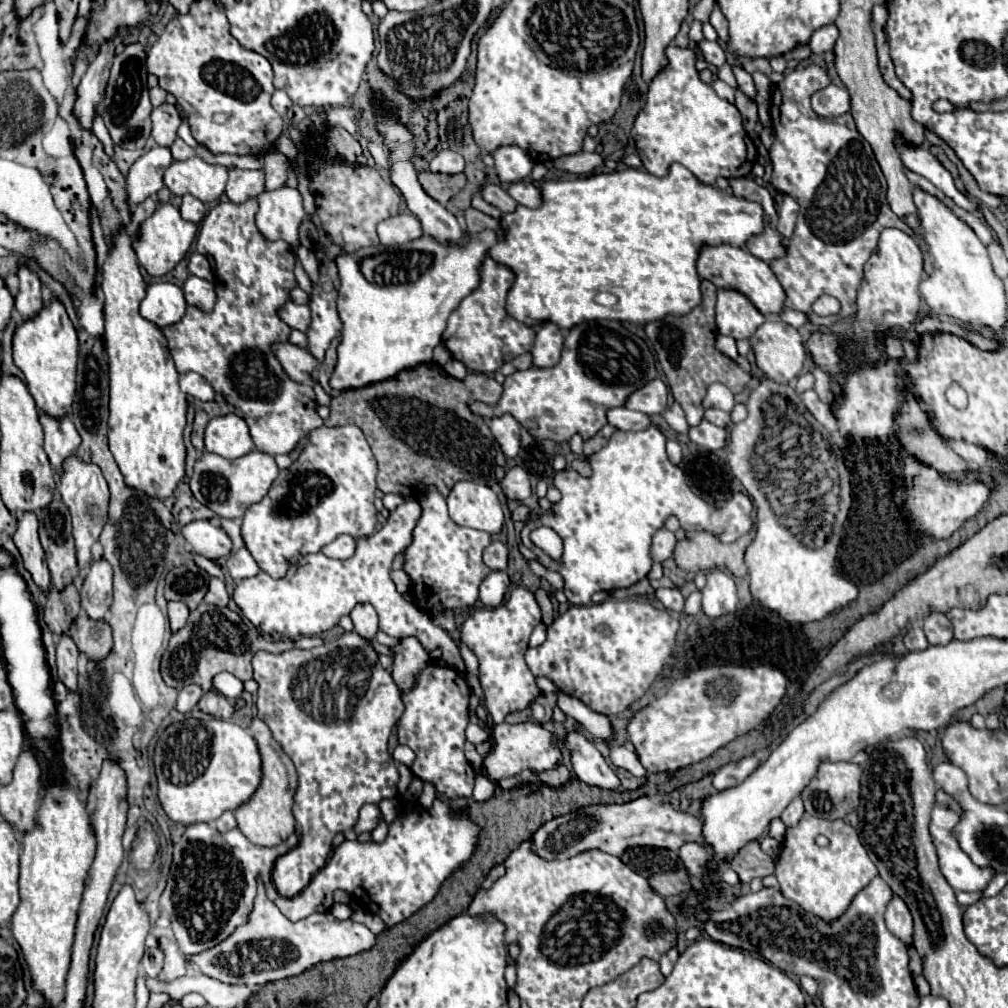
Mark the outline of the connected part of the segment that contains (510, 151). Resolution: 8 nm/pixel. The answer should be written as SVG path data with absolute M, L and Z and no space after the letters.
M521 147L497 149L493 153L493 159L495 159L495 167L497 167L497 175L499 175L501 183L521 181L533 169L531 157L525 155L525 151L521 151Z

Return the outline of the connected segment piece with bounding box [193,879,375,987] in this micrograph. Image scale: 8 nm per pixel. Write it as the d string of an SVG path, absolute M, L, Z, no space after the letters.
M257 879L255 909L249 917L249 923L237 927L237 931L229 935L225 943L219 943L217 947L197 955L193 963L201 973L211 975L219 981L255 987L269 981L301 975L317 963L351 957L371 949L373 945L375 935L365 925L355 921L339 921L331 913L315 913L297 923L289 921L285 915L281 915L275 903L267 899L263 883Z

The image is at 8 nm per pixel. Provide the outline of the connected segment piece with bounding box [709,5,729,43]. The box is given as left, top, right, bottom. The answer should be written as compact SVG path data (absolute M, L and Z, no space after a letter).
M715 5L715 9L713 9L713 13L711 13L711 21L709 21L715 29L717 29L717 35L719 35L719 39L725 43L725 41L729 41L729 29L727 29L727 23L725 23L725 15L719 11L719 7Z

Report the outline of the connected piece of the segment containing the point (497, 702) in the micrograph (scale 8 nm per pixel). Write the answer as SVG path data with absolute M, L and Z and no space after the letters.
M515 587L505 607L477 609L463 623L461 639L479 661L479 681L485 691L485 711L489 715L489 725L493 727L503 723L507 713L527 709L529 703L541 695L535 685L535 677L531 675L529 667L525 667L523 659L529 635L537 623L541 623L541 609L533 593L525 591L525 587Z

